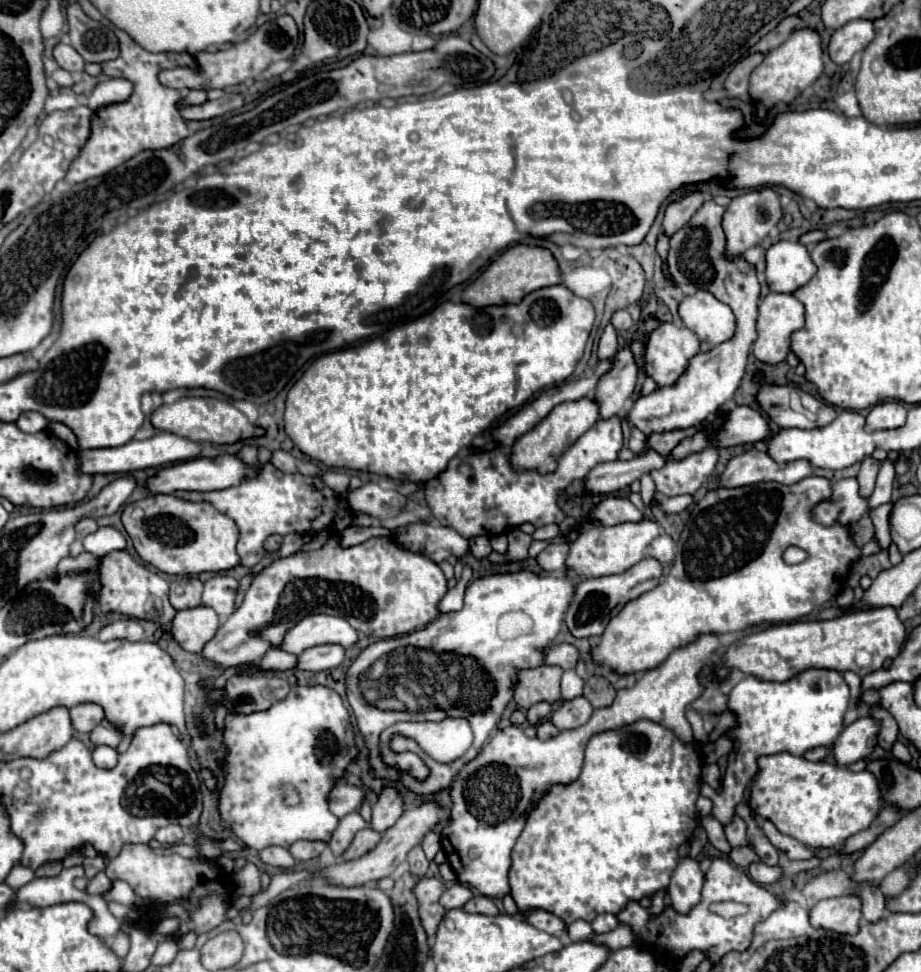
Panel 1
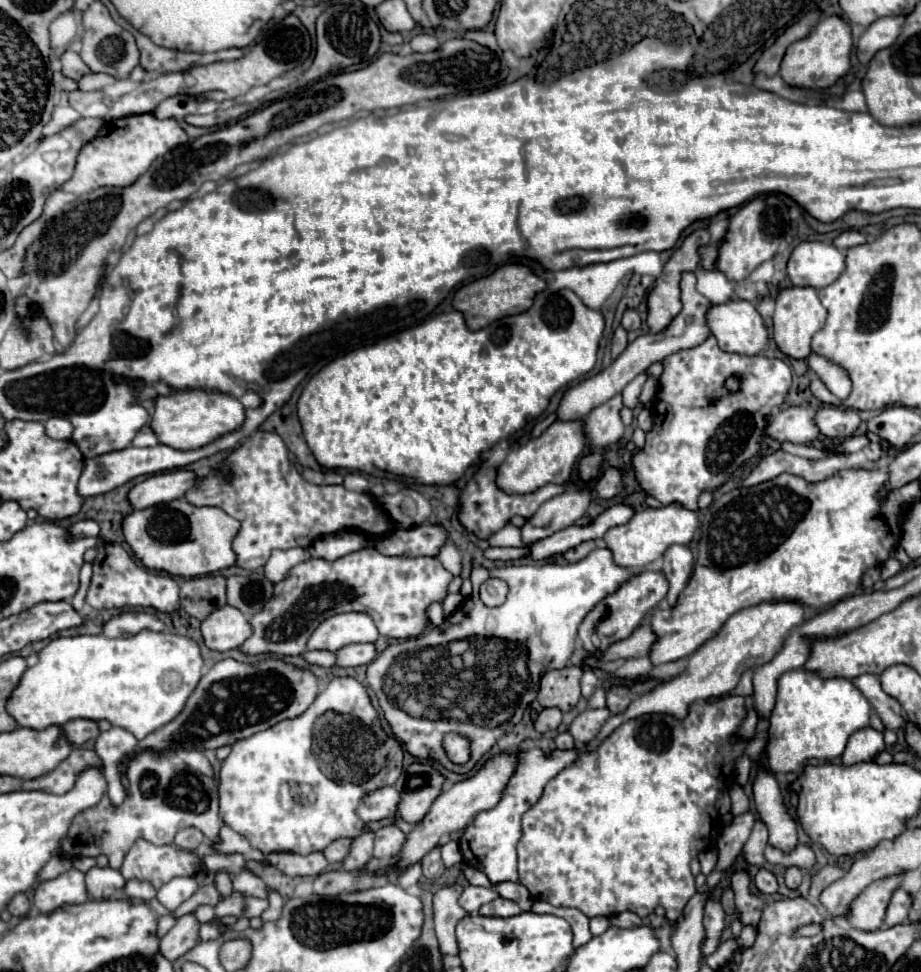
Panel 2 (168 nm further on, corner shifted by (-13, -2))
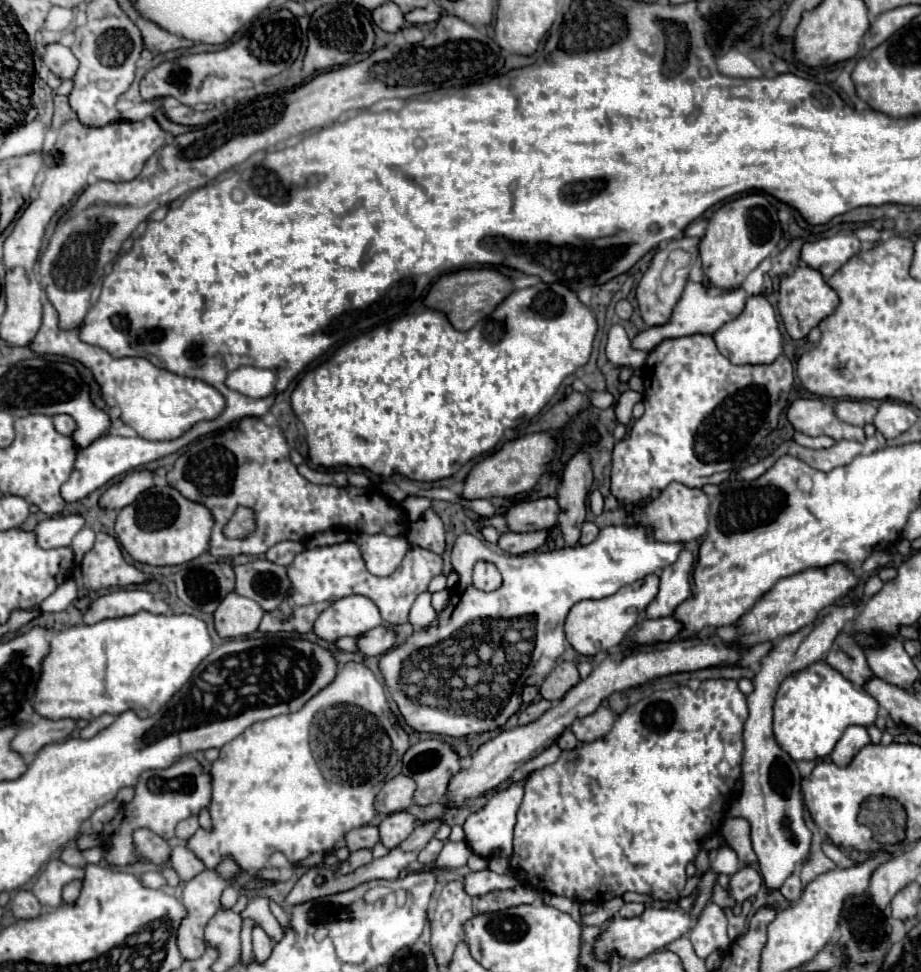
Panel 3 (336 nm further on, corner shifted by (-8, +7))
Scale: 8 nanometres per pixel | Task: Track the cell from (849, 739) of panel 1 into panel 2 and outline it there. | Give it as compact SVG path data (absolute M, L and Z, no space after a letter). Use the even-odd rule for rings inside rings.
M872 727L858 729L852 733L848 739L848 745L842 753L842 763L844 765L854 765L854 763L864 763L864 761L874 761L878 753L884 751L884 733L876 731Z

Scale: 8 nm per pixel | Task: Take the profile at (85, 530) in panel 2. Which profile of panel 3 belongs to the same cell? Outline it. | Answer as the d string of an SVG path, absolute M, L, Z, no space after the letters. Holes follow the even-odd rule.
M77 514L73 516L53 516L35 526L35 536L41 548L61 548L71 546L73 536L83 528L85 520Z

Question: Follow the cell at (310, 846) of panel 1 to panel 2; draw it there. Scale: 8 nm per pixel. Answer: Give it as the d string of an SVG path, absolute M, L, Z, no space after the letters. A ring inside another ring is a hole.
M340 839L340 841L332 841L332 845L328 845L322 853L324 857L330 861L330 863L340 863L346 855L348 855L348 849L350 849L350 843L352 839Z

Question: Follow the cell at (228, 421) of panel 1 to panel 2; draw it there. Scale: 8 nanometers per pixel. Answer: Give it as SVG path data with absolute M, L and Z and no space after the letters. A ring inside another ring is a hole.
M184 391L170 397L158 397L156 415L150 427L164 445L174 449L198 449L214 439L232 433L244 423L244 405L232 395L206 395L202 391Z

